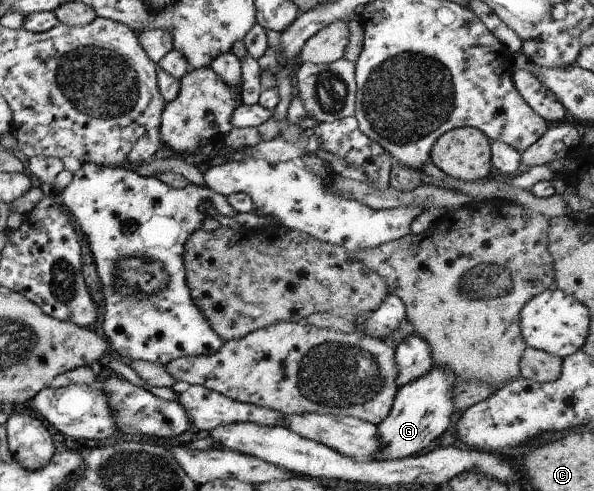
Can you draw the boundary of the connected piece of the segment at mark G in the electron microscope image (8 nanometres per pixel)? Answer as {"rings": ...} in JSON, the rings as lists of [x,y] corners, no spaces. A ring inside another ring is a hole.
{"rings":[[[433,367],[425,376],[399,387],[391,412],[377,425],[380,451],[376,461],[388,461],[423,453],[437,443],[437,438],[449,428],[454,410],[453,387],[456,375]]]}

